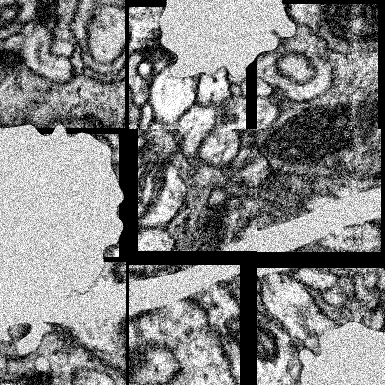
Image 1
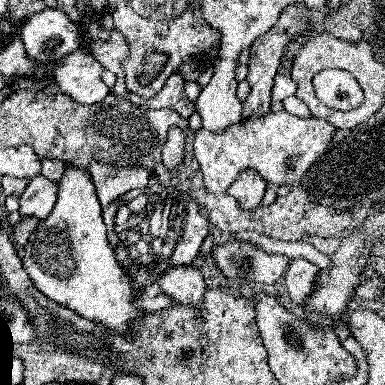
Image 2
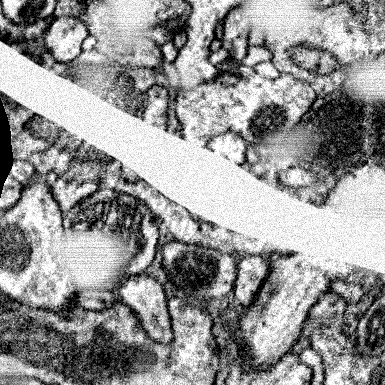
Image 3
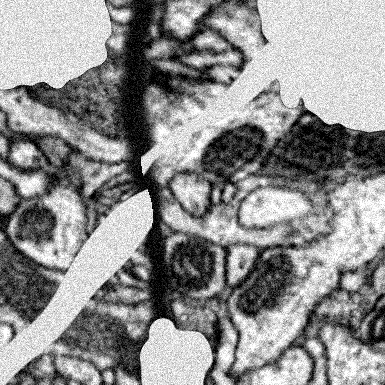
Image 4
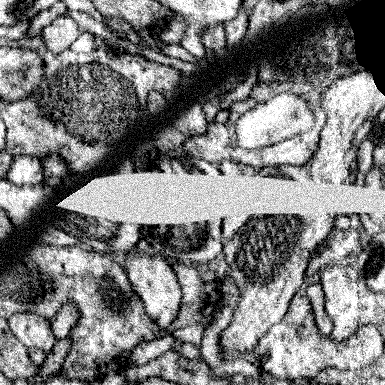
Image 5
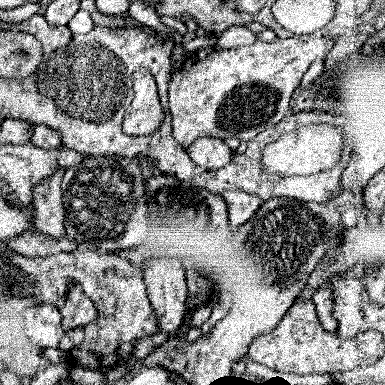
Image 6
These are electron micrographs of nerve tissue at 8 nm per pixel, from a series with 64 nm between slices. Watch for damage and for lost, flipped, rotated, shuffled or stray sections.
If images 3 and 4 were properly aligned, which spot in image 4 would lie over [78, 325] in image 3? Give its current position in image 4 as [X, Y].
[130, 318]

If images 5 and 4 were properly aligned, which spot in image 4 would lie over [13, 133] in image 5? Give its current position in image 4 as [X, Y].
[15, 120]

